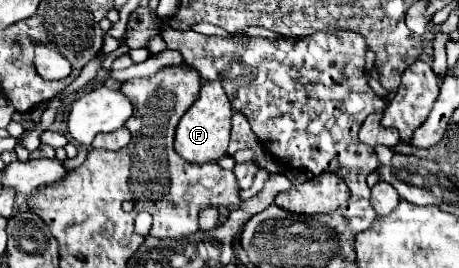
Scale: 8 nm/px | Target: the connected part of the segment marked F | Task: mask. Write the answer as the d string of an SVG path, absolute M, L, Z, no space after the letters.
M210 81L200 89L200 97L192 107L184 113L176 127L174 137L174 149L180 157L184 157L190 163L212 163L226 155L228 141L230 141L230 117L232 117L232 105L228 103L228 97L224 95L224 89L220 83Z

